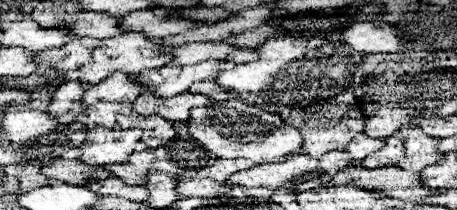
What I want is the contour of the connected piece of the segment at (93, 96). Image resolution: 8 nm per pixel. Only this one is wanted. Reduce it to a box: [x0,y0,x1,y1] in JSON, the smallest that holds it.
[84,73,144,107]

